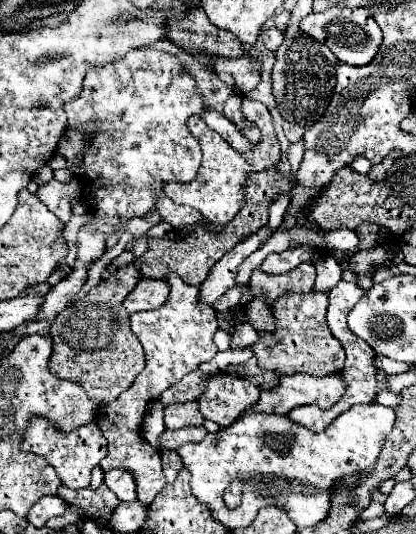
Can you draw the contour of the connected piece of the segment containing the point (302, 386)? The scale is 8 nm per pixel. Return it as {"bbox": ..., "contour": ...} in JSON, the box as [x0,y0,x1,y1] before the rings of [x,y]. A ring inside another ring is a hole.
{"bbox":[251,373,345,413],"contour":[[[339,373],[327,377],[283,375],[275,389],[261,391],[261,399],[251,409],[267,413],[289,413],[299,405],[317,405],[327,409],[335,405],[343,393],[345,383]]]}

